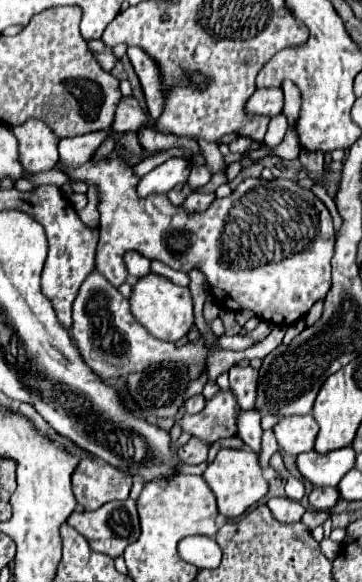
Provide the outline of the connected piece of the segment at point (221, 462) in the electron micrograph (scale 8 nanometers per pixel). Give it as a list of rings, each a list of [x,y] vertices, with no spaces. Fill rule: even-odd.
[[[221,449],[217,453],[215,461],[209,463],[209,467],[205,469],[203,477],[217,497],[219,513],[229,519],[243,515],[251,505],[255,505],[259,499],[263,499],[267,495],[267,481],[261,475],[261,465],[257,461],[257,453],[247,451],[247,449],[237,449],[237,451]]]

